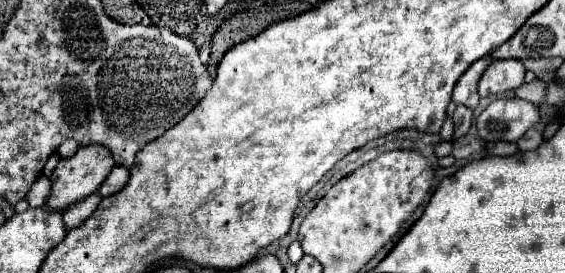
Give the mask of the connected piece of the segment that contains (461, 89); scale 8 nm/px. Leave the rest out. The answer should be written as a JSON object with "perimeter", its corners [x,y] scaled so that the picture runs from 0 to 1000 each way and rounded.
{"perimeter":[[[855,209],[844,216],[809,297],[805,333],[802,333],[802,370],[809,385],[827,385],[834,399],[841,399],[848,385],[848,348],[844,348],[844,304],[855,275],[855,260],[862,253],[862,238],[869,238],[873,216],[869,209]]]}

